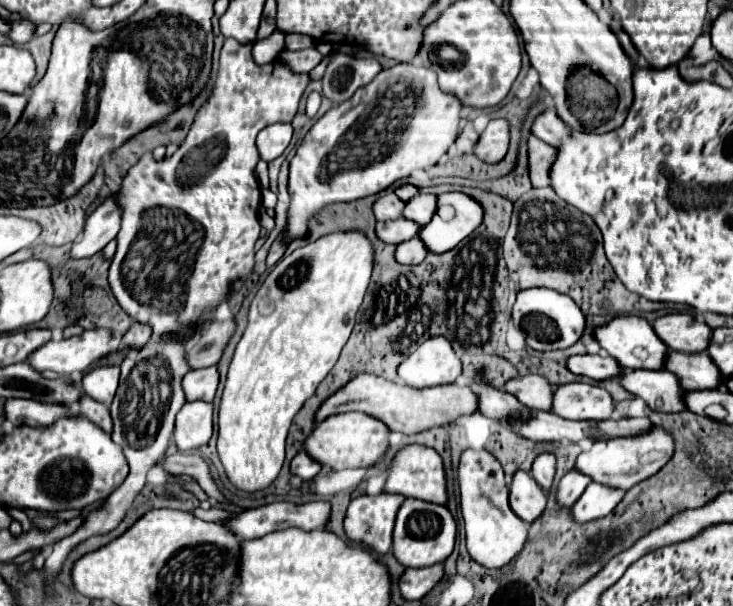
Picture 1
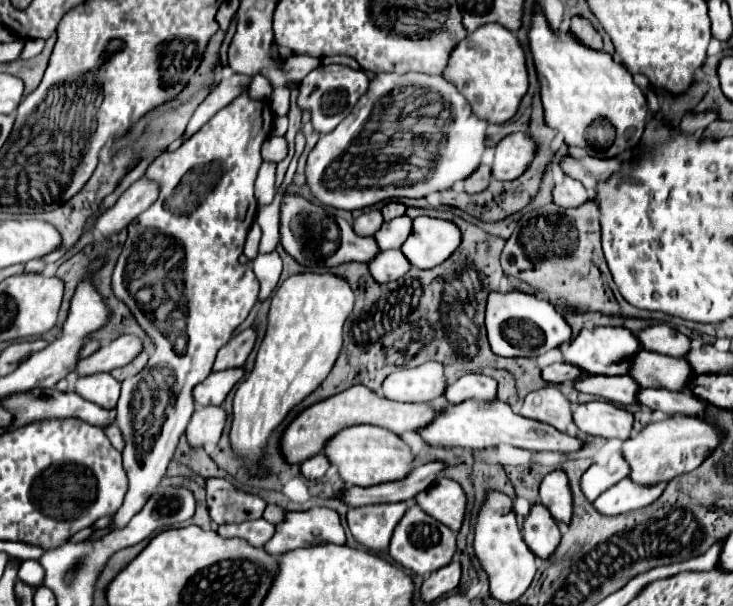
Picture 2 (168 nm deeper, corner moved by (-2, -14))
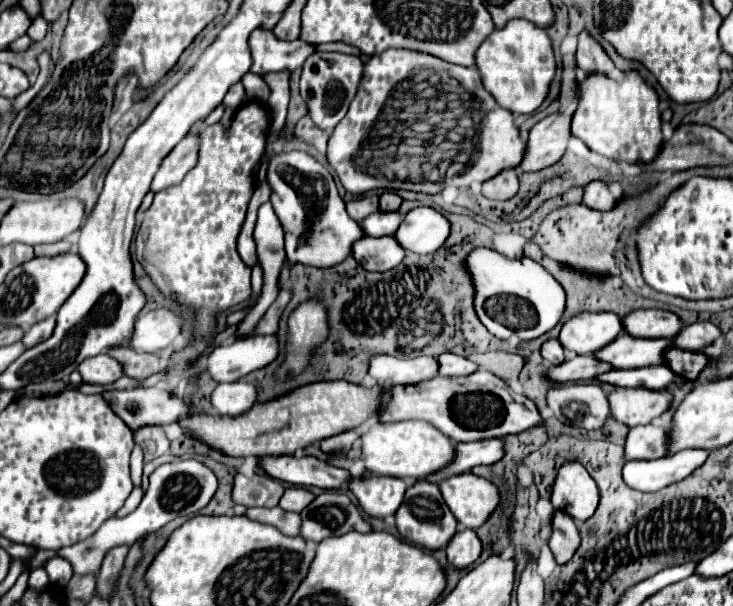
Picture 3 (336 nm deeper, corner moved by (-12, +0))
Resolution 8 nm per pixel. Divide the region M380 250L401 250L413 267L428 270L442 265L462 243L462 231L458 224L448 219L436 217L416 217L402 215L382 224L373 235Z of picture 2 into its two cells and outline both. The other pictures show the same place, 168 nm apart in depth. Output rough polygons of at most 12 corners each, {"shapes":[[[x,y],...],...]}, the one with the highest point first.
{"shapes":[[[402,215],[373,235],[380,250],[401,250],[413,228]],[[416,217],[401,251],[413,267],[442,265],[462,243],[458,224]]]}

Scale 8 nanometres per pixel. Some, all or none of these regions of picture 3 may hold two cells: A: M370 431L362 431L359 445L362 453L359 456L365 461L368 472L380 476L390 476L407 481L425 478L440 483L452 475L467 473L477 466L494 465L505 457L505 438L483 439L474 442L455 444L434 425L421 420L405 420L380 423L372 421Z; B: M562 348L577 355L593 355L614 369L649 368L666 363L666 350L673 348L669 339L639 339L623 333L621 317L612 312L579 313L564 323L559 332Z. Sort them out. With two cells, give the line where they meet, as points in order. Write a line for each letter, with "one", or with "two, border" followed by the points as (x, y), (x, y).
A: two, border (456, 444), (455, 455), (451, 461), (424, 477)
B: two, border (622, 333), (602, 348), (598, 348), (593, 354)

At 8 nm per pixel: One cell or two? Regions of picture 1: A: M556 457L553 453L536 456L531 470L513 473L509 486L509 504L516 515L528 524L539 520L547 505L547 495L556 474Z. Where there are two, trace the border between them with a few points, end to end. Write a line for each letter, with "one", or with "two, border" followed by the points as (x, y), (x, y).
A: two, border (528, 471), (536, 482), (546, 492)

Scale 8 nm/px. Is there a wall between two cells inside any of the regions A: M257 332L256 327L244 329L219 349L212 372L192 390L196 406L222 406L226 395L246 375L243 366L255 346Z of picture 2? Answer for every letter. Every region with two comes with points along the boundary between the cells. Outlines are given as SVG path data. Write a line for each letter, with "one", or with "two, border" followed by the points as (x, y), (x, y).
A: two, border (243, 367), (225, 368), (212, 372)

